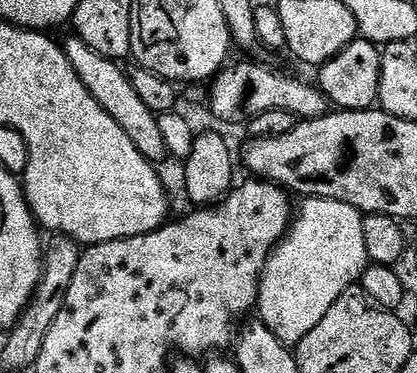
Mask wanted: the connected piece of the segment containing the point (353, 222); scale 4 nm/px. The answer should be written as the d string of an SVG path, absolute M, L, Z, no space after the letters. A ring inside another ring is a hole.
M306 198L301 201L302 209L297 209L296 219L291 223L286 239L270 253L270 260L262 272L262 282L258 286L257 315L260 323L268 326L276 338L287 346L296 346L312 330L316 330L320 318L332 310L336 298L361 281L362 271L368 263L364 250L363 213L352 206L335 200Z

